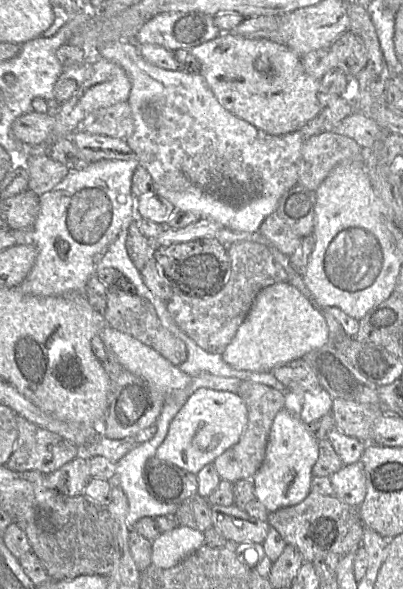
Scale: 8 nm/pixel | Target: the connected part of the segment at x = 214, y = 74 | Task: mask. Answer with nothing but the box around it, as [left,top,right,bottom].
[192,32,321,136]

